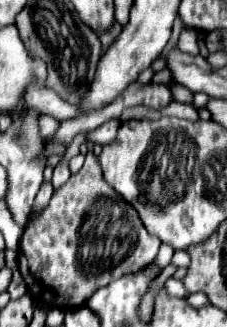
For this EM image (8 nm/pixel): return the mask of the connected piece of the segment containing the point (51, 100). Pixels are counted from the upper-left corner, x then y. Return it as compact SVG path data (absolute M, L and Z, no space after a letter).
M30 85L25 95L26 105L39 110L42 114L51 115L57 119L72 119L84 115L76 106L63 101L55 92L48 88L37 88Z

